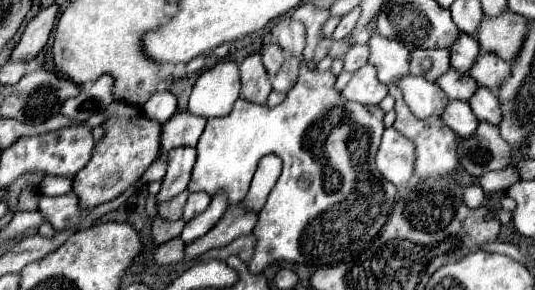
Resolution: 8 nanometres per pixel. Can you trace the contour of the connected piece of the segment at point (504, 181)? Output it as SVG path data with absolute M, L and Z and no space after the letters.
M509 166L507 170L492 171L483 174L483 178L479 178L479 186L485 190L485 192L495 192L495 190L506 190L515 184L519 180L519 174L517 174L517 168Z

